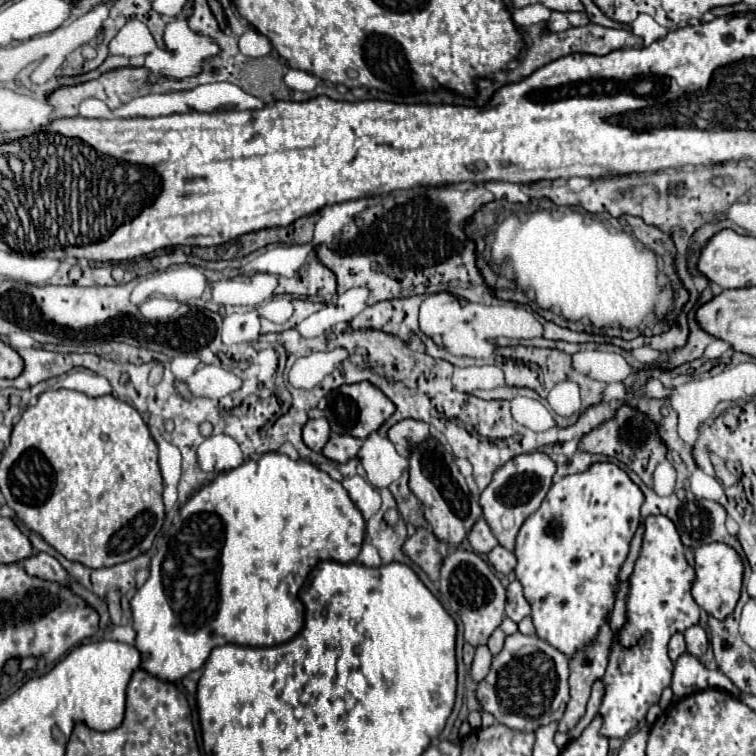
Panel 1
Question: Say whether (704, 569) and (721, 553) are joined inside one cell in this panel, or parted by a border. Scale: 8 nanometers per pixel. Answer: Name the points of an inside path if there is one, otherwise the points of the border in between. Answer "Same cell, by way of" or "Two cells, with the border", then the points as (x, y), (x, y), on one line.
Same cell, by way of (709, 564)

